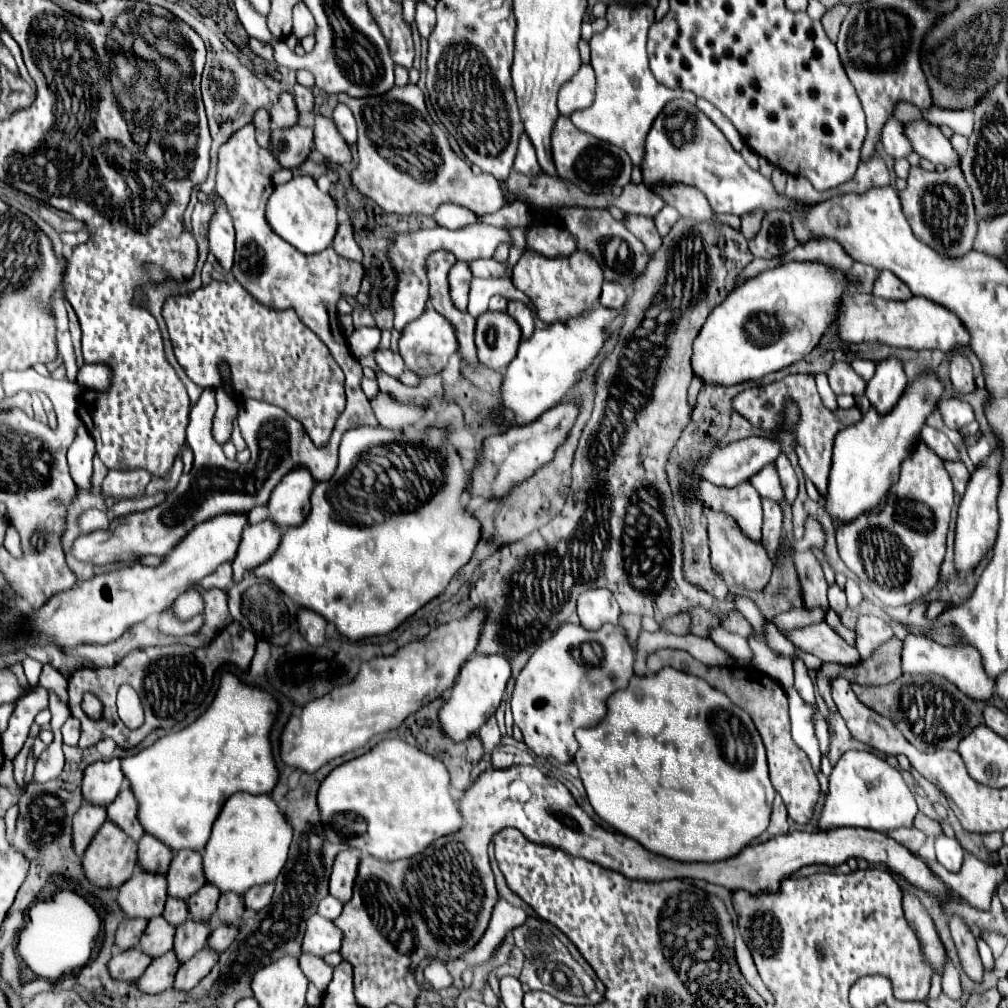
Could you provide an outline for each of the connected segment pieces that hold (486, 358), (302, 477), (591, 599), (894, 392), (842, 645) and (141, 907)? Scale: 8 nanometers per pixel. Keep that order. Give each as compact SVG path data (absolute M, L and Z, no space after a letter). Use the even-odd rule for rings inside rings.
M486 311L476 323L478 361L494 371L504 371L516 357L520 343L520 325L508 313Z
M304 467L290 471L288 477L284 477L274 487L270 501L266 505L270 513L270 521L274 521L282 529L300 525L310 507L312 487L314 487L314 479L312 475L308 475L308 471L304 471Z
M590 589L578 597L578 617L588 631L596 631L604 623L618 625L620 607L608 589Z
M888 357L878 363L876 375L868 381L866 397L880 415L886 415L896 407L904 389L906 375L902 369L902 361L896 357Z
M826 621L812 623L802 629L794 629L788 639L800 647L802 651L814 653L826 663L840 663L840 665L856 665L860 663L860 655L856 647L848 645Z
M136 871L132 879L118 889L116 901L128 919L152 919L162 915L166 897L164 875Z

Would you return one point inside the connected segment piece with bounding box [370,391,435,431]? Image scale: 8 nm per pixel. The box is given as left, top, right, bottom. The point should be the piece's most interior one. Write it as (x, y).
(390, 414)

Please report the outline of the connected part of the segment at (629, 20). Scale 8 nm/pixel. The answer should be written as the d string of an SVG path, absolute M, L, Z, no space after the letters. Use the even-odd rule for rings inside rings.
M608 5L608 27L602 33L592 35L590 51L592 51L592 67L596 71L596 99L592 107L574 111L570 121L580 129L598 139L604 139L616 147L624 147L636 167L644 161L644 141L646 135L662 111L662 107L672 99L686 99L692 105L696 103L696 95L682 89L664 87L650 71L648 53L646 53L646 37L648 29L654 23L654 9L650 5Z

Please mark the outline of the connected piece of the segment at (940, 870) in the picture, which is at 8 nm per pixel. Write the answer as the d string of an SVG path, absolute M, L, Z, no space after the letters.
M970 851L964 853L964 865L960 873L944 871L944 867L940 867L938 862L924 861L942 881L946 881L948 887L952 887L954 893L958 893L970 905L982 911L990 909L990 899L994 889L1006 879L1006 871L1002 865L988 865Z

